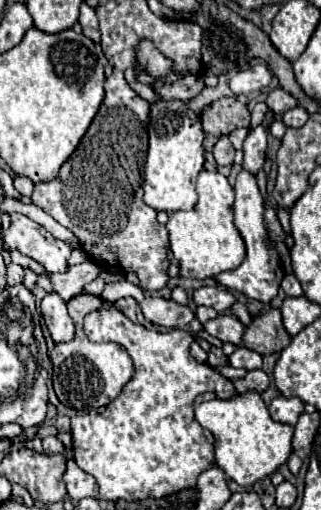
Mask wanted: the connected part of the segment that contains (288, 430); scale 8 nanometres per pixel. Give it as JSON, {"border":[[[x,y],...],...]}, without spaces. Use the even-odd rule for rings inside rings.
{"border":[[[258,391],[234,393],[228,399],[202,401],[194,415],[198,423],[214,435],[216,441],[216,461],[224,469],[226,477],[242,487],[248,487],[268,475],[272,475],[280,465],[288,461],[292,453],[292,433],[294,429],[286,423],[278,423],[270,417],[268,407]]]}

